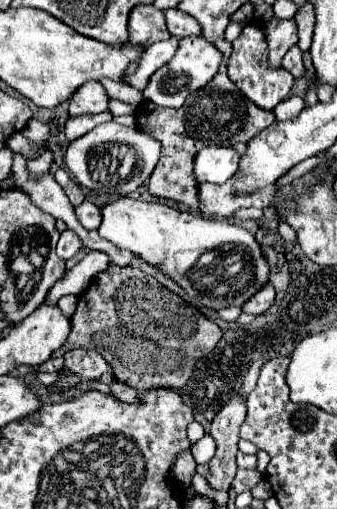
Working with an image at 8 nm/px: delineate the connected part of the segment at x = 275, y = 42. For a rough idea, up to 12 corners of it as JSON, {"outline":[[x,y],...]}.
{"outline":[[272,17],[264,23],[268,61],[282,55],[298,43],[296,21]]}

